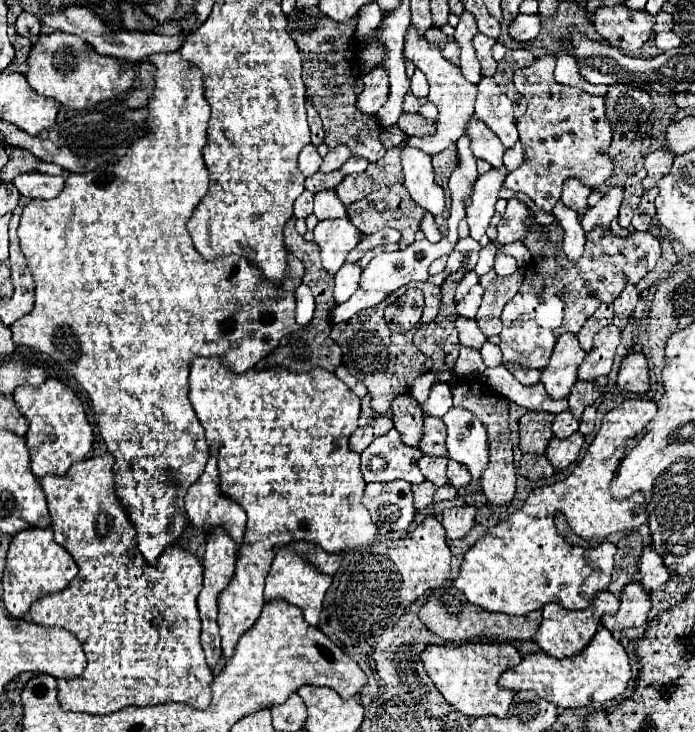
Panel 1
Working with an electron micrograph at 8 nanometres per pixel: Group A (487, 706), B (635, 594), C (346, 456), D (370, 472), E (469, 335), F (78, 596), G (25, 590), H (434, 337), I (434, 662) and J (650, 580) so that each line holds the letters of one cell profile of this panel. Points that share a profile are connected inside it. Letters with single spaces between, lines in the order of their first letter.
A I
B
C
D
E
F
G
H
J

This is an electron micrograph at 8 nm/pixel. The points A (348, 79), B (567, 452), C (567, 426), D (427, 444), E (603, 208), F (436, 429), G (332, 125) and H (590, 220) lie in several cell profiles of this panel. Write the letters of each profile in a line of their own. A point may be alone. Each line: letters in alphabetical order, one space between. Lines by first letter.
A G
B
C
D F
E H

